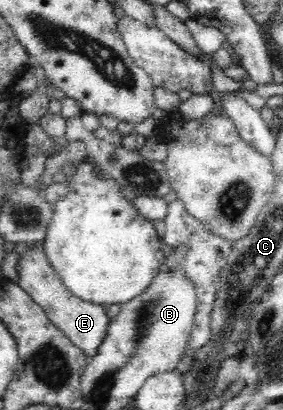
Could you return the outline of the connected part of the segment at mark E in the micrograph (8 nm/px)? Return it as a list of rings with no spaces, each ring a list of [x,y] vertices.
[[[42,245],[28,247],[19,258],[18,284],[26,290],[37,305],[42,306],[49,320],[57,326],[77,347],[81,348],[89,358],[97,355],[99,345],[106,339],[110,318],[105,314],[103,305],[83,301],[72,294],[64,285],[50,265]]]

